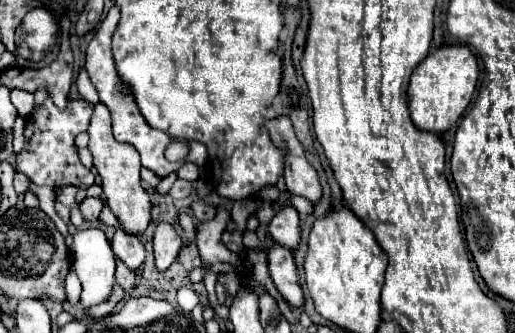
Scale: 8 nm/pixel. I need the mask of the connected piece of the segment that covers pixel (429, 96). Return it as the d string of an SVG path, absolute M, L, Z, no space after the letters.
M452 44L428 52L426 60L422 60L414 70L408 86L408 108L412 122L426 132L434 134L446 132L468 108L472 94L476 90L478 74L480 74L478 60L468 46Z

